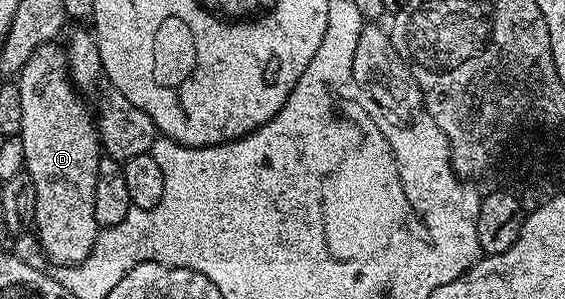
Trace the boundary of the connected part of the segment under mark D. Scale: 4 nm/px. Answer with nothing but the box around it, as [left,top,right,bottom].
[18,43,102,266]

